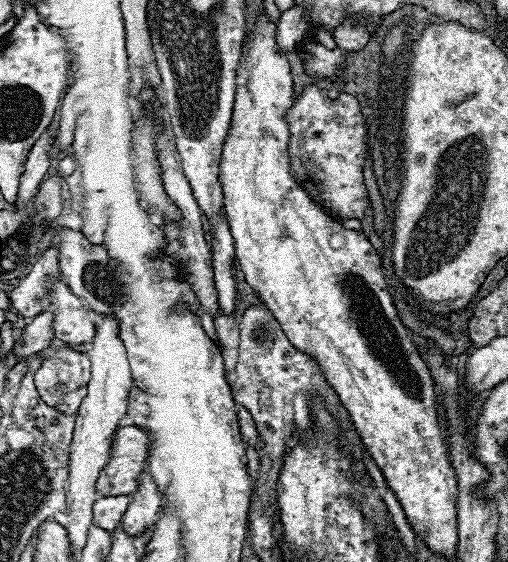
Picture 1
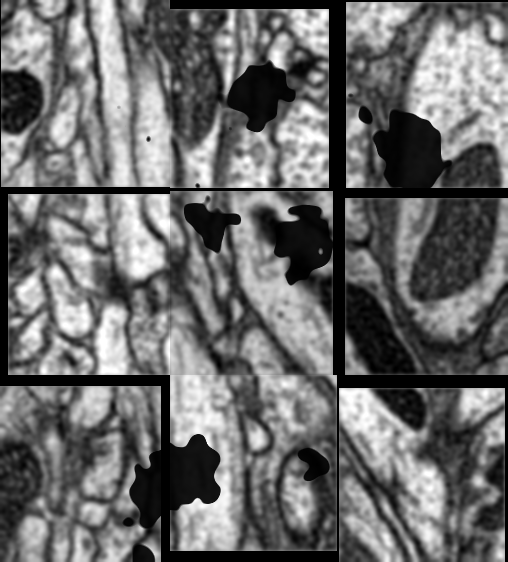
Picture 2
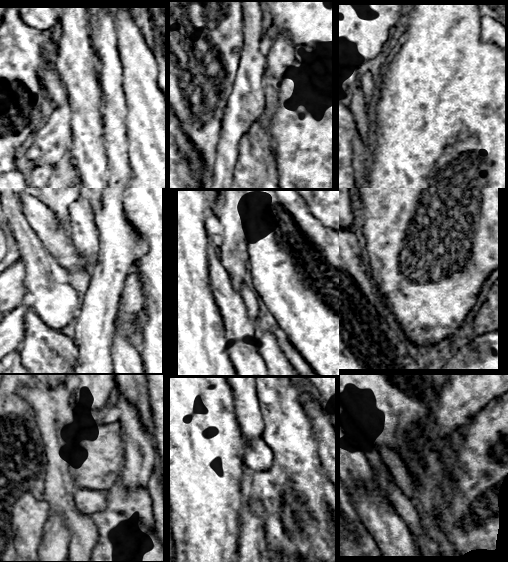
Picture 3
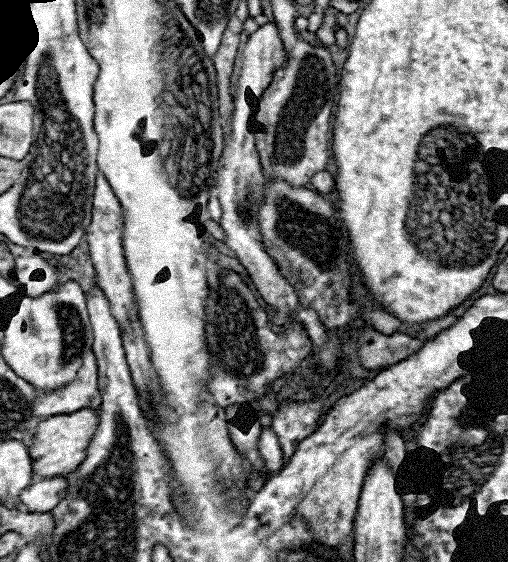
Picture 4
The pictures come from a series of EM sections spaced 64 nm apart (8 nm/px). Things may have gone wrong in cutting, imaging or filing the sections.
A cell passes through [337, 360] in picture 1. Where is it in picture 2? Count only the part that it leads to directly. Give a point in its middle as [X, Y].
[320, 298]

